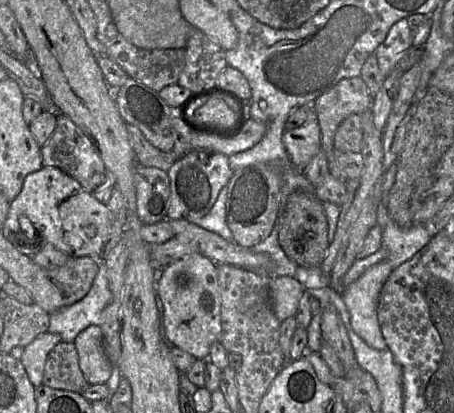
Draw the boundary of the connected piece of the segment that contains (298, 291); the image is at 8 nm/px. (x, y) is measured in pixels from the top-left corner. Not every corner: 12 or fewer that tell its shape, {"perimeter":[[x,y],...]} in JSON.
{"perimeter":[[270,277],[280,322],[298,311],[304,287],[294,277]]}

